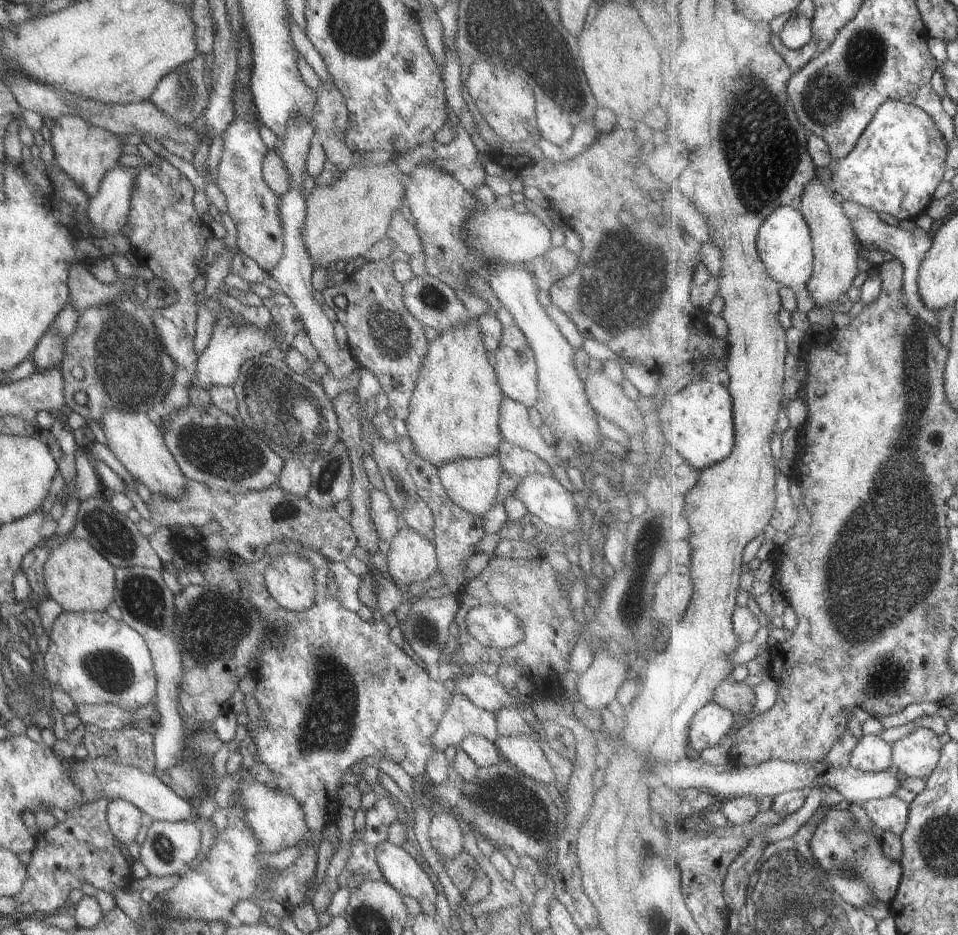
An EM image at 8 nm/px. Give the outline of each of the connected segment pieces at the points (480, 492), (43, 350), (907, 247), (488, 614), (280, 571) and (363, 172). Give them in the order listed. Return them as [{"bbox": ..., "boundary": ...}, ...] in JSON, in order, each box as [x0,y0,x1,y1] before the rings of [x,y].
[{"bbox":[437,452,500,517],"boundary":[[[497,452],[490,457],[478,459],[455,458],[437,468],[437,474],[446,497],[466,513],[483,517],[495,504],[500,479],[500,466]]]},{"bbox":[31,302,80,371],"boundary":[[[67,302],[67,305],[54,316],[48,329],[41,338],[38,338],[37,344],[31,352],[35,371],[40,369],[49,371],[60,366],[61,359],[64,357],[65,341],[75,330],[79,315],[80,312]]]},{"bbox":[850,206,939,331],"boundary":[[[863,206],[860,208],[858,215],[850,221],[862,247],[869,248],[875,246],[899,258],[904,266],[904,294],[906,295],[906,300],[910,302],[912,310],[916,311],[919,318],[929,325],[930,328],[938,331],[939,321],[937,316],[935,316],[935,312],[926,308],[926,304],[918,293],[918,276],[921,263],[925,258],[928,248],[932,245],[932,238],[929,238],[926,232],[916,227],[908,231],[889,225],[879,218],[876,211]]]},{"bbox":[463,604,524,649],"boundary":[[[479,604],[471,608],[463,622],[473,640],[495,649],[507,649],[524,637],[522,622],[497,604]]]},{"bbox":[263,547,314,612],"boundary":[[[280,547],[269,550],[266,557],[270,563],[263,573],[264,585],[273,600],[280,607],[295,612],[311,606],[314,597],[314,570],[311,563],[303,560],[299,555],[283,551]]]},{"bbox":[299,161,402,269],"boundary":[[[394,161],[388,164],[363,164],[361,167],[345,169],[334,184],[312,188],[304,198],[304,217],[299,231],[302,245],[305,247],[312,269],[320,266],[327,268],[328,264],[335,264],[339,260],[352,261],[369,250],[372,244],[386,235],[388,222],[393,211],[399,210],[402,204],[401,173],[396,169]]]}]

